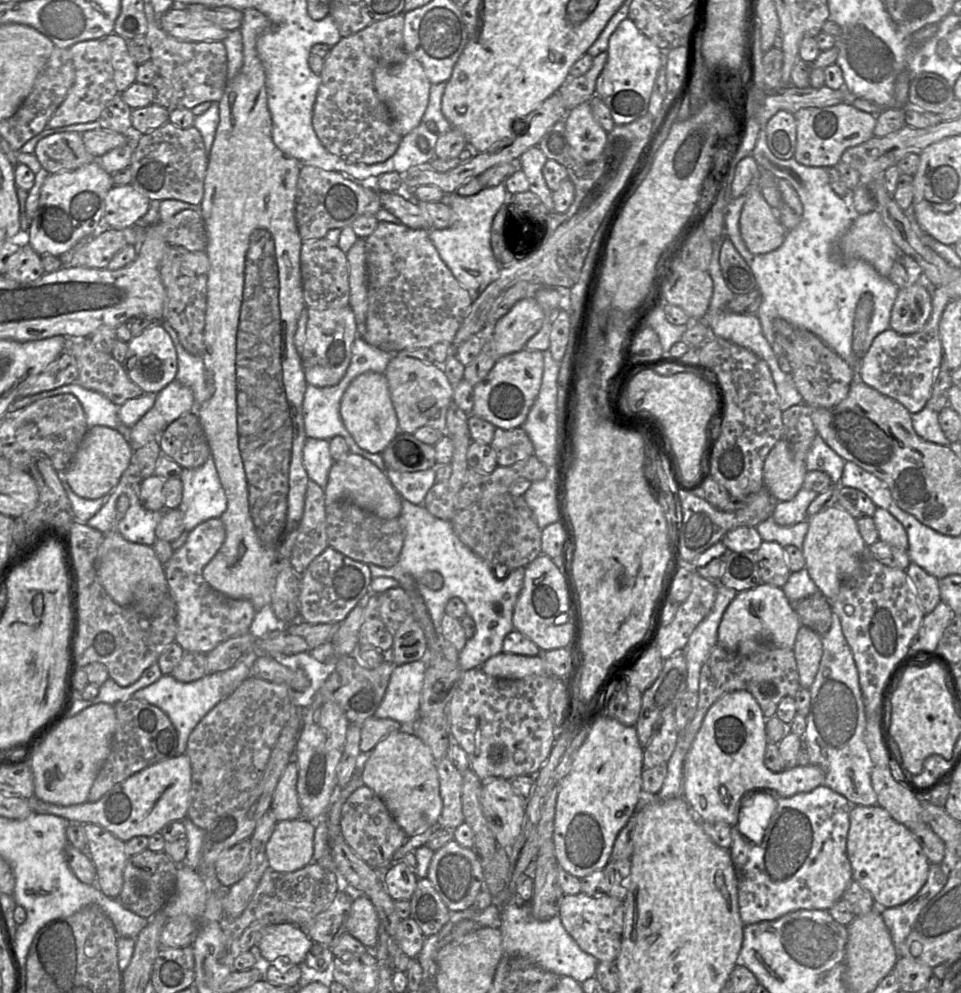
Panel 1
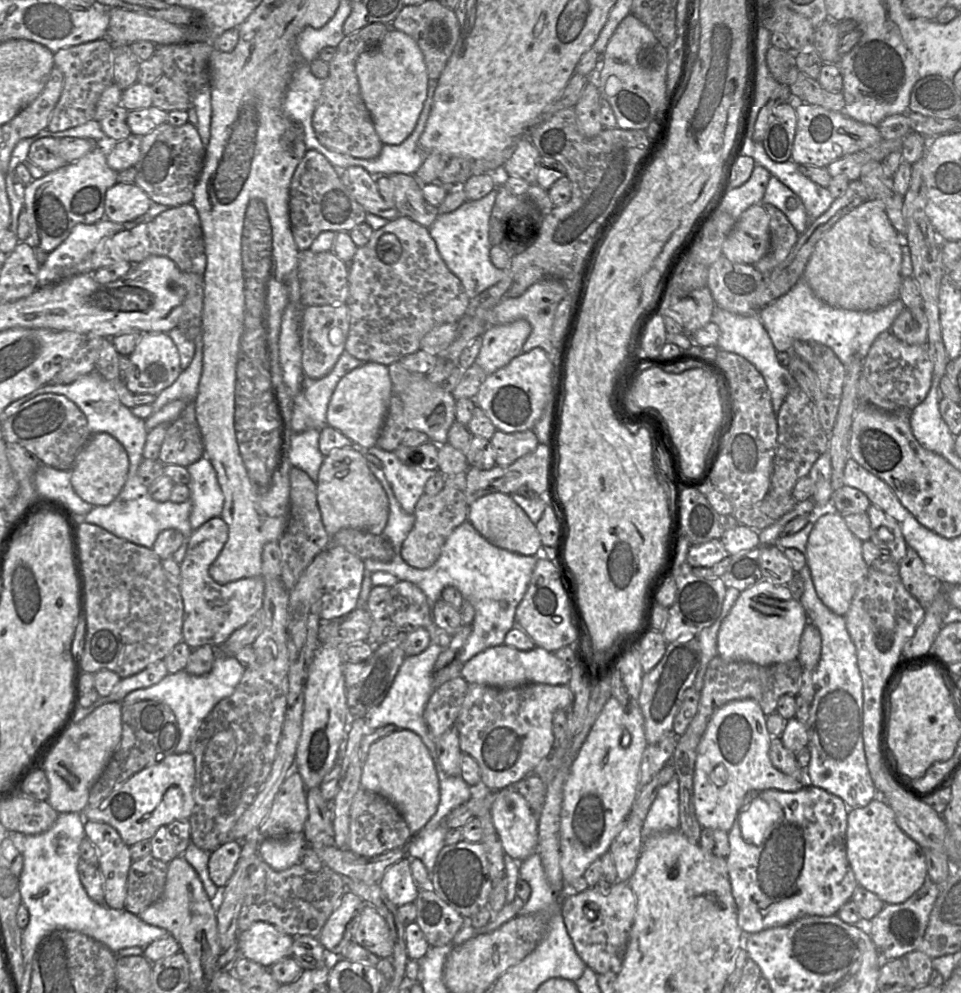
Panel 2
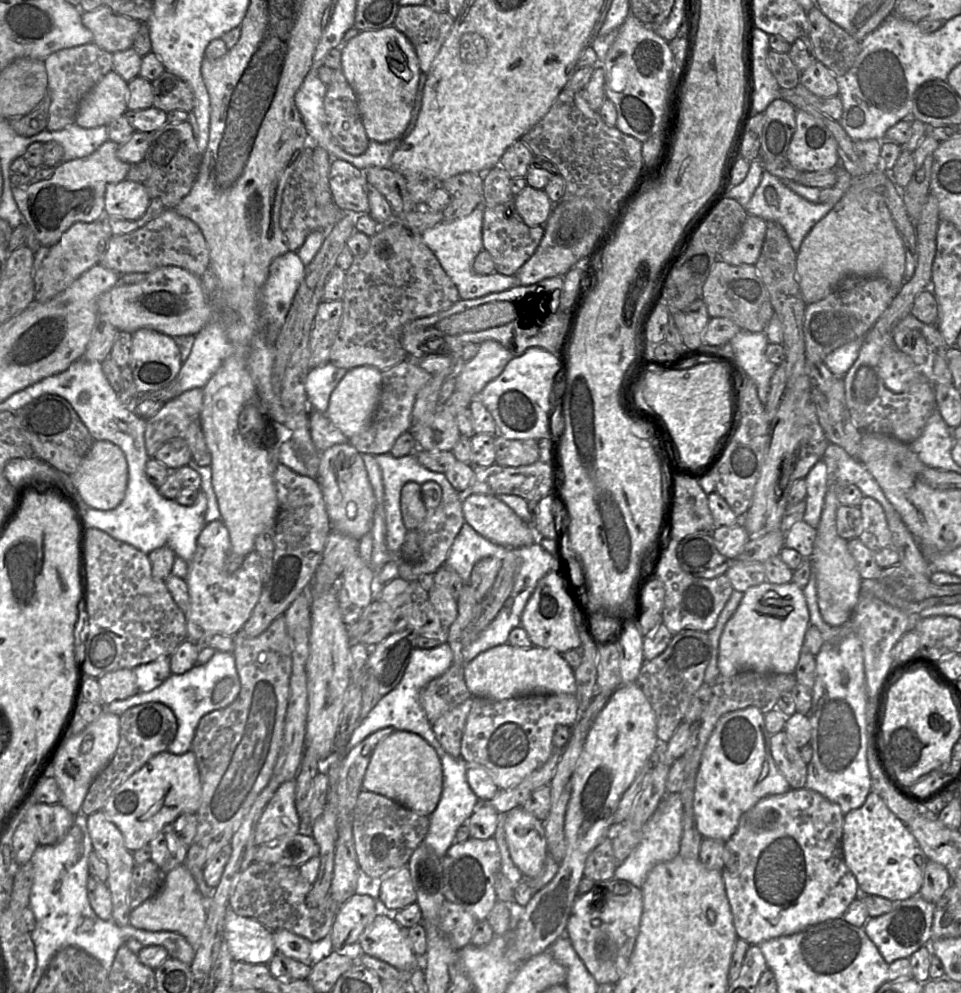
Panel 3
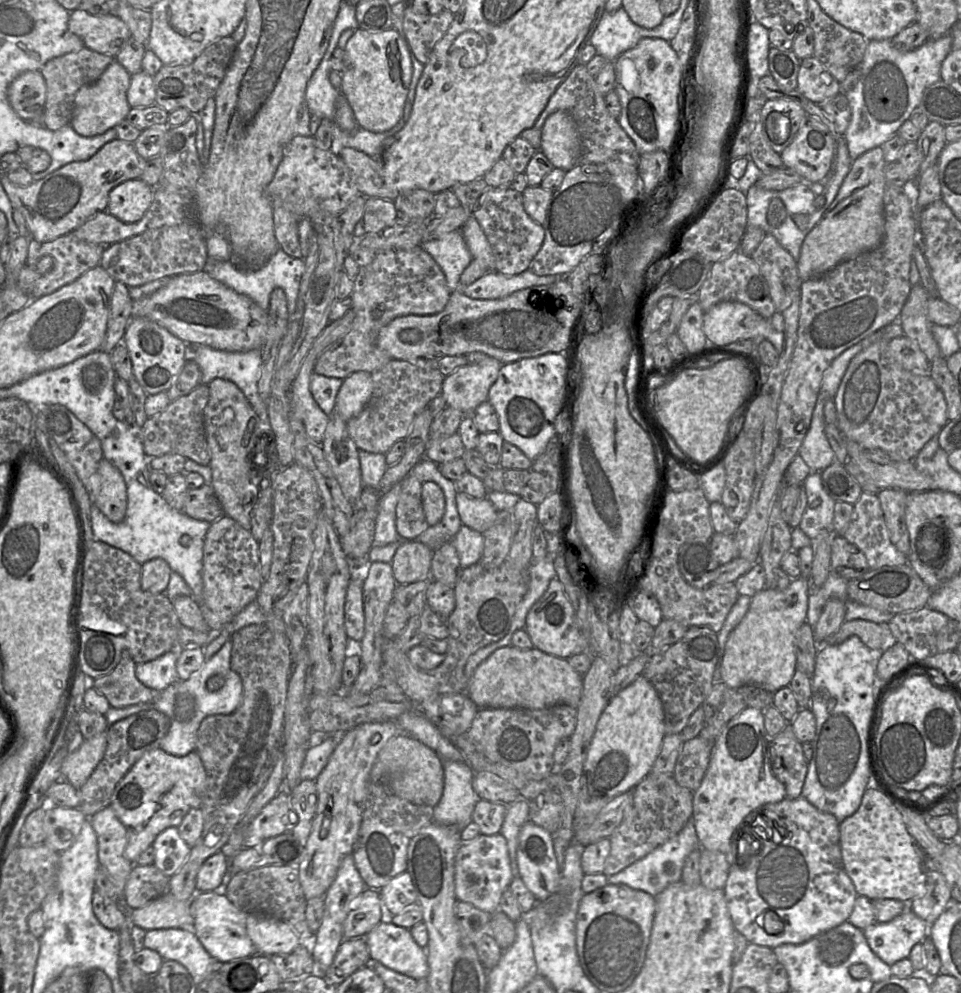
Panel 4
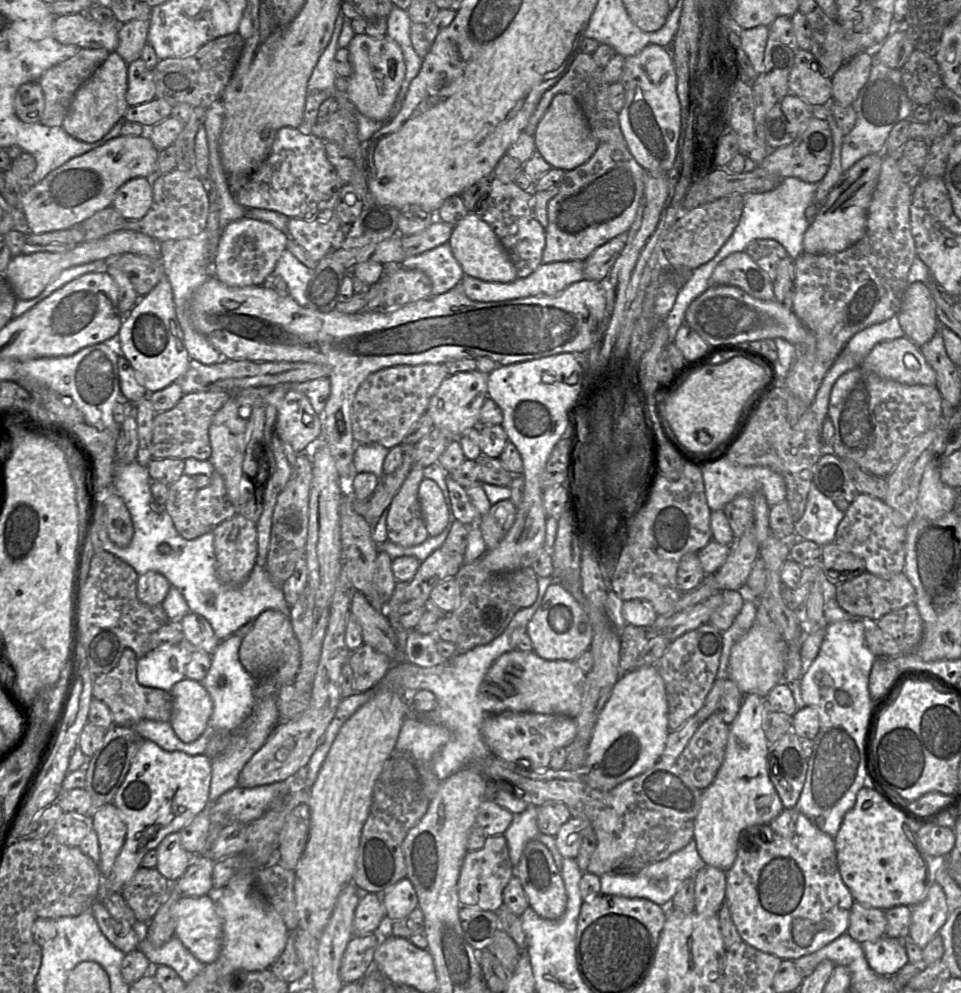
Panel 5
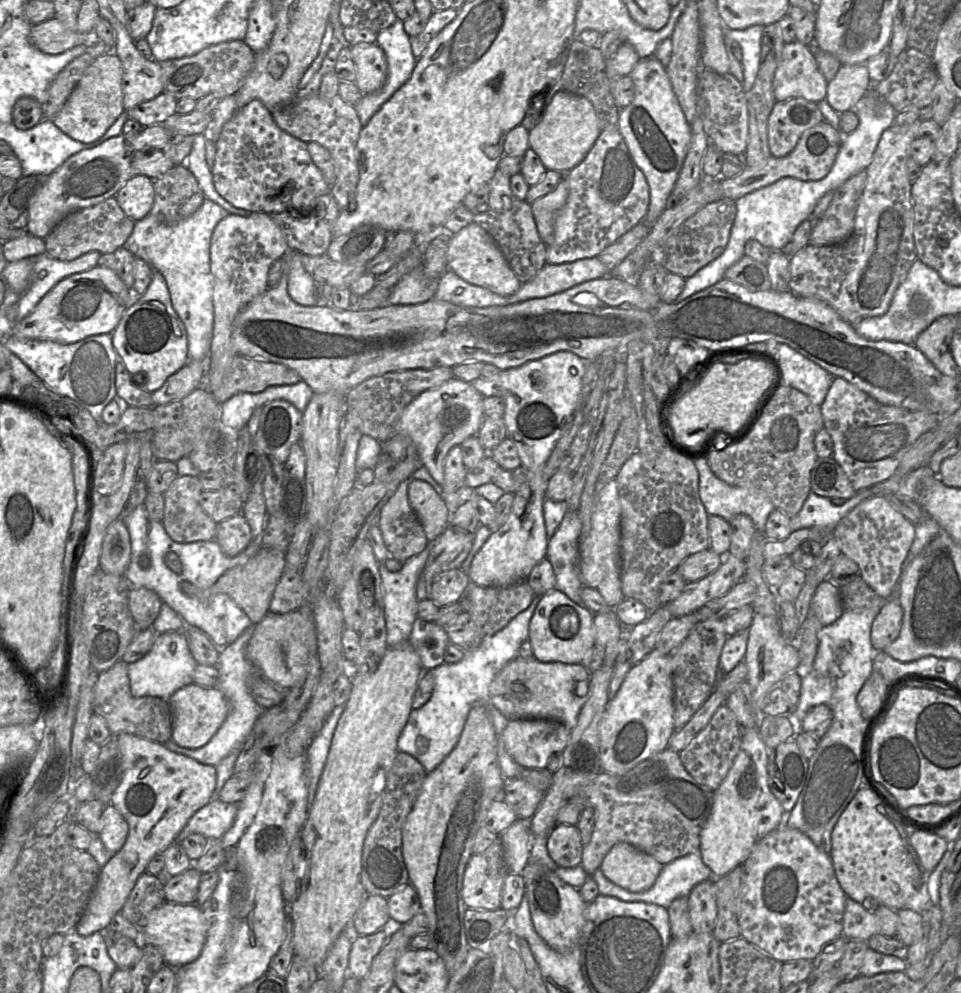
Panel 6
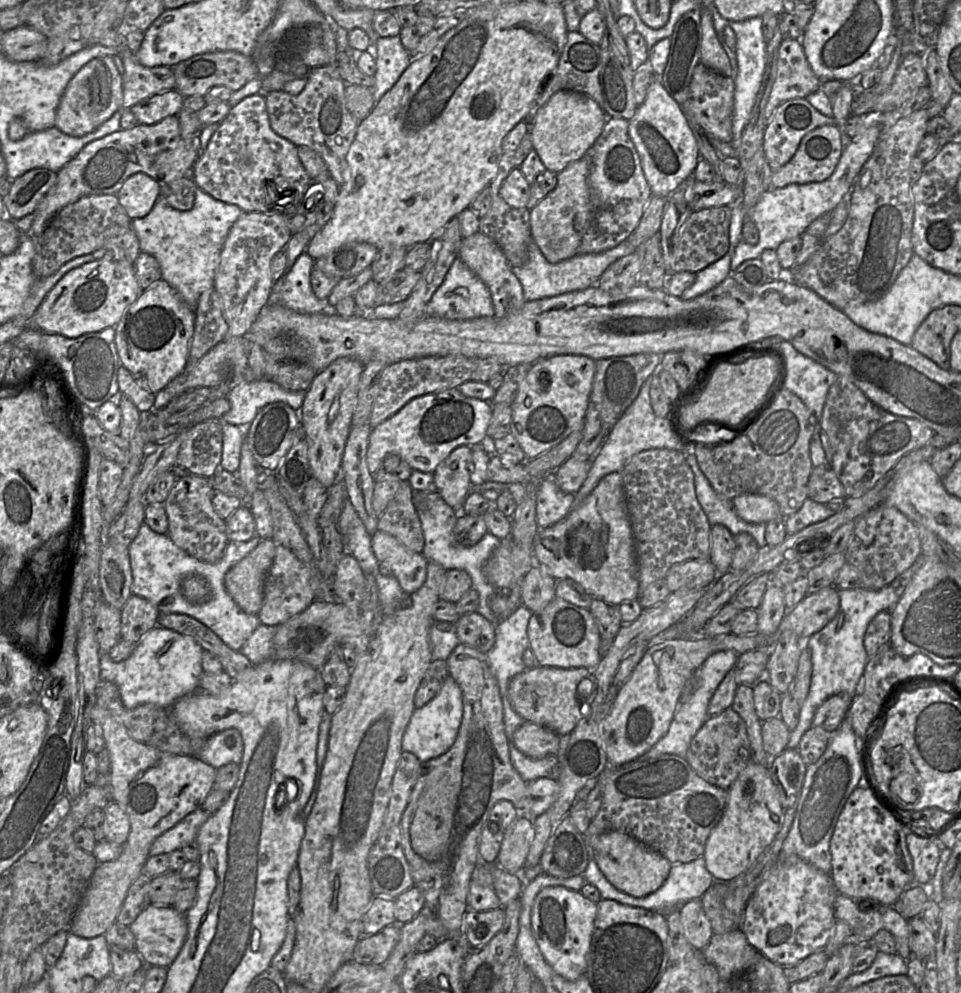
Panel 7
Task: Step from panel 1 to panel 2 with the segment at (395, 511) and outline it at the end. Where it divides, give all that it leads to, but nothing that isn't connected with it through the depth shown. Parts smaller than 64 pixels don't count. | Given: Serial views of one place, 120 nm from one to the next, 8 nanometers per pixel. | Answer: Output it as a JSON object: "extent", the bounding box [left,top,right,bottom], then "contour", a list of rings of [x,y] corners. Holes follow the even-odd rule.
{"extent":[316,448,389,537],"contour":[[[355,448],[332,450],[324,457],[316,484],[318,506],[330,537],[344,528],[375,535],[382,533],[389,517],[388,498],[360,451]]]}

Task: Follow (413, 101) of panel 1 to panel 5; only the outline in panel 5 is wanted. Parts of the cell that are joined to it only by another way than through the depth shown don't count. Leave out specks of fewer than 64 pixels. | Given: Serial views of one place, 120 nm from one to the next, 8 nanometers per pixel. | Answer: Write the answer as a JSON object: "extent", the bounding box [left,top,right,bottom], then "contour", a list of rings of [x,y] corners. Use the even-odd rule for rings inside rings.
{"extent":[346,34,406,120],"contour":[[[355,34],[347,48],[352,65],[346,92],[348,100],[364,116],[373,120],[386,119],[395,103],[406,73],[400,46],[388,36],[372,38],[363,34]]]}

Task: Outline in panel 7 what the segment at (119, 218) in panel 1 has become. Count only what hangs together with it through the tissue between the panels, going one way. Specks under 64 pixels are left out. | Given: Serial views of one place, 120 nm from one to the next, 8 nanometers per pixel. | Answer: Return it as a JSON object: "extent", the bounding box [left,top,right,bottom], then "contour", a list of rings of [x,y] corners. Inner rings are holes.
{"extent":[116,172,161,219],"contour":[[[143,172],[129,176],[116,194],[130,219],[146,216],[161,196],[160,184]]]}

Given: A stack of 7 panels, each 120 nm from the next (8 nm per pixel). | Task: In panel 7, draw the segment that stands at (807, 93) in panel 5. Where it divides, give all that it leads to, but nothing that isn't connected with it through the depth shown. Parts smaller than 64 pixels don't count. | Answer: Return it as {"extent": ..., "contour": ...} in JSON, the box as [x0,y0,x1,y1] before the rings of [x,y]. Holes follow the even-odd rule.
{"extent":[764,39,821,125],"contour":[[[783,39],[779,47],[776,79],[766,104],[764,123],[768,125],[775,109],[788,100],[805,98],[820,89],[821,80],[815,75],[806,58],[801,39]]]}

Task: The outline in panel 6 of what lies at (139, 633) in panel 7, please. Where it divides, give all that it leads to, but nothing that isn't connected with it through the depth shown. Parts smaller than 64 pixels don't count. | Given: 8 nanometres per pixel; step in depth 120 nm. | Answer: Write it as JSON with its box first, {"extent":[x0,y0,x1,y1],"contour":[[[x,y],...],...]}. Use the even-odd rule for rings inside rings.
{"extent":[128,586,162,630],"contour":[[[132,586],[128,605],[137,630],[145,630],[153,625],[160,613],[162,603],[162,599],[154,590]]]}

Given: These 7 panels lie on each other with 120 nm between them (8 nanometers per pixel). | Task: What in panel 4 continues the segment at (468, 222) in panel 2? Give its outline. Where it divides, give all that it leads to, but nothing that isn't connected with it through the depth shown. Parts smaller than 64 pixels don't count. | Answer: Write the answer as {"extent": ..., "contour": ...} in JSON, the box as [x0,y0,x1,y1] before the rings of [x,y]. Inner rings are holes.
{"extent":[420,230,565,299],"contour":[[[460,230],[449,232],[439,239],[422,242],[420,247],[439,265],[451,292],[456,290],[461,274],[473,259]],[[530,269],[517,275],[505,275],[496,270],[488,271],[468,285],[463,293],[471,299],[502,299],[525,288],[553,284],[560,278],[565,276],[540,276]]]}

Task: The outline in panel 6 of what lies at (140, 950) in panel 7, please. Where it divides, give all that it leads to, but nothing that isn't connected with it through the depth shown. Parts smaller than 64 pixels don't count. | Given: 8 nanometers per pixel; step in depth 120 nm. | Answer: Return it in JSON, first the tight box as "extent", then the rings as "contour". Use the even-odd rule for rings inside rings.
{"extent":[142,902,208,969],"contour":[[[164,902],[152,910],[142,922],[143,945],[156,946],[163,955],[165,965],[177,969],[195,961],[205,944],[208,923],[201,907],[196,903],[176,904]]]}

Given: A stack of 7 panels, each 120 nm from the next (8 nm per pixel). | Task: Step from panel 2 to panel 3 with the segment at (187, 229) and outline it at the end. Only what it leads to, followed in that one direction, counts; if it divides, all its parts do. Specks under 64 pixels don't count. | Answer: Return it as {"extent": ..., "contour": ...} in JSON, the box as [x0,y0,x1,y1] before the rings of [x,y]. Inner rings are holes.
{"extent":[100,208,209,278],"contour":[[[166,208],[158,216],[137,230],[112,236],[100,260],[104,267],[124,275],[128,273],[149,273],[164,266],[183,268],[201,278],[209,266],[209,249],[200,228],[189,218],[178,214],[173,208]]]}

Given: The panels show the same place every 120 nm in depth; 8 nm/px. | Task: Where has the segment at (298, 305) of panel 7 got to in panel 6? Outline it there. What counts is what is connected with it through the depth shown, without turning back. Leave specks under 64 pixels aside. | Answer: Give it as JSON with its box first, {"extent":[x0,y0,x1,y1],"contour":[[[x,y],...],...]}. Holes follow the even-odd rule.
{"extent":[288,250,316,306],"contour":[[[288,250],[288,294],[297,304],[302,306],[316,306],[316,283],[311,275],[305,270],[301,253]]]}

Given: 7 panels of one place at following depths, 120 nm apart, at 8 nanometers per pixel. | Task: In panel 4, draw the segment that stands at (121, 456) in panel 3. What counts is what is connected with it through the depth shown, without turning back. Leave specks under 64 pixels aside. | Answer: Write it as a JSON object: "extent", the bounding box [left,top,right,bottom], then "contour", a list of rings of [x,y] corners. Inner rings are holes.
{"extent":[88,458,127,523],"contour":[[[103,458],[96,472],[88,480],[92,504],[113,523],[124,520],[127,510],[127,487],[121,472]]]}

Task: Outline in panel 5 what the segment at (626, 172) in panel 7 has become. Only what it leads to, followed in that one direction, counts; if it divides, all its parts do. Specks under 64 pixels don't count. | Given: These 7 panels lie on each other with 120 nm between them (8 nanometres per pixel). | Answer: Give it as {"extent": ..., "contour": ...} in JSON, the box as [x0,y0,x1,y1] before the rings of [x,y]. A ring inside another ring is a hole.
{"extent":[542,143,646,263],"contour":[[[599,143],[588,161],[570,171],[565,171],[559,192],[548,202],[548,225],[545,228],[545,247],[542,263],[570,260],[584,261],[596,248],[610,239],[627,233],[640,204],[646,171],[636,162],[626,143]]]}

